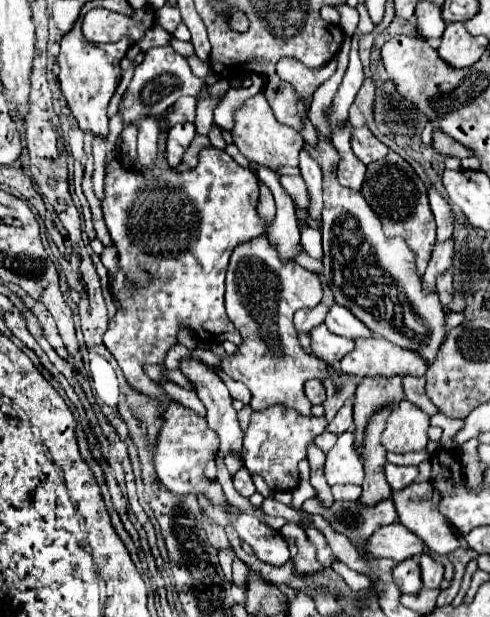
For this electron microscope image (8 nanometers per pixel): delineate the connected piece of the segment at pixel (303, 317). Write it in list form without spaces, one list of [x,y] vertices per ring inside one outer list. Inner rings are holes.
[[[321,302],[315,308],[303,308],[295,312],[295,330],[297,332],[311,332],[315,326],[325,322],[325,316],[329,312],[329,304]]]

